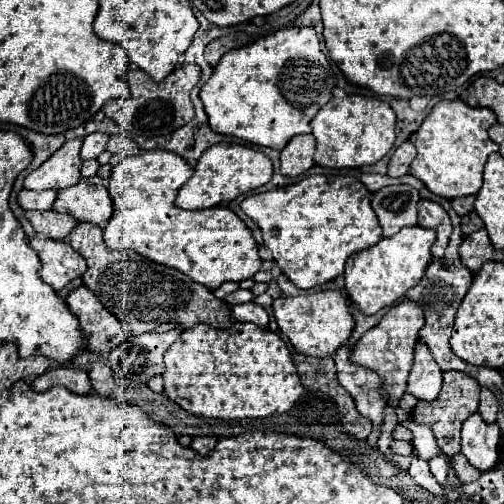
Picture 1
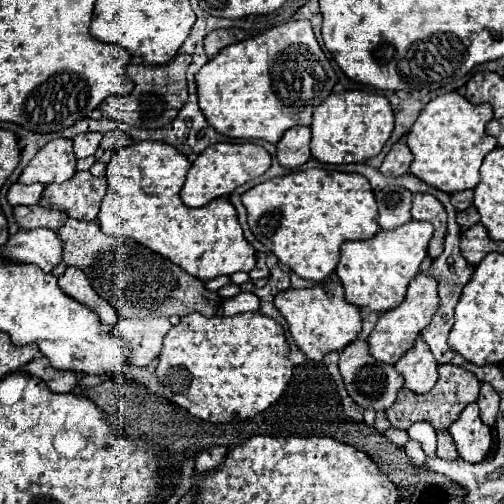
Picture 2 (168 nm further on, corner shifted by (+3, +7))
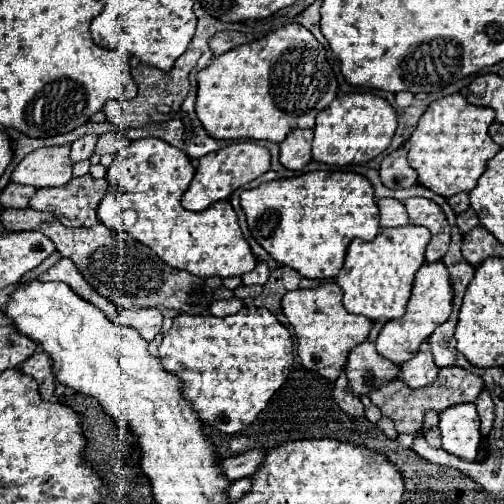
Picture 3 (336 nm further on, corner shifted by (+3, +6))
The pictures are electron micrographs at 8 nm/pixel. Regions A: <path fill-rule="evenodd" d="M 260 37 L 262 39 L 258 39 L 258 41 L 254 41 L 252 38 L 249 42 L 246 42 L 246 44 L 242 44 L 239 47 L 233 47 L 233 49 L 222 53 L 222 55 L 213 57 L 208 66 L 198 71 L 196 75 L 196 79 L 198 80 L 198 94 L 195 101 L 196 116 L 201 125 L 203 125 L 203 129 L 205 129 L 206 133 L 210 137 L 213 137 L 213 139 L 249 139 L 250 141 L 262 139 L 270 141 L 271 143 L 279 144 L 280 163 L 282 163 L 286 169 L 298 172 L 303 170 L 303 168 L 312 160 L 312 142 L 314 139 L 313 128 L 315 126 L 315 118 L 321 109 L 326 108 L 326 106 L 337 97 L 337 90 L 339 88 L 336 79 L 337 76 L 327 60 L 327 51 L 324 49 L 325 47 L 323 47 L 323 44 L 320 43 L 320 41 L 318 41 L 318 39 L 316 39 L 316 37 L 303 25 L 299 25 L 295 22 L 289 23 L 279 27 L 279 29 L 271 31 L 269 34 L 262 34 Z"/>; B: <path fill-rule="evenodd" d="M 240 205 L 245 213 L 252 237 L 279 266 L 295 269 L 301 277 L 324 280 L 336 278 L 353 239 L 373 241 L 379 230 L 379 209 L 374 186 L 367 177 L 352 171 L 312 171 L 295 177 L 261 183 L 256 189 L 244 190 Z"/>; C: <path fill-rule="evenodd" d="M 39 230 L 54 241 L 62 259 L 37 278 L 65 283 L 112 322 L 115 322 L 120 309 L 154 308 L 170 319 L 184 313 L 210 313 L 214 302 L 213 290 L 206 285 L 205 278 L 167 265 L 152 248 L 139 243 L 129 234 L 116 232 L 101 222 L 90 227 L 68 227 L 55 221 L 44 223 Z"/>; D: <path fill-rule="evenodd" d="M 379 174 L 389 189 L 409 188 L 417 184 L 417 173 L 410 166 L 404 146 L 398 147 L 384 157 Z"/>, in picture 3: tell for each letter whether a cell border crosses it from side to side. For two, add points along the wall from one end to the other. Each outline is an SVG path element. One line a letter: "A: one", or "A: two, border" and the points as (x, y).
A: two, border (312, 129), (294, 128), (279, 144)
B: one
C: two, border (62, 258), (69, 258), (83, 278), (117, 309)
D: one

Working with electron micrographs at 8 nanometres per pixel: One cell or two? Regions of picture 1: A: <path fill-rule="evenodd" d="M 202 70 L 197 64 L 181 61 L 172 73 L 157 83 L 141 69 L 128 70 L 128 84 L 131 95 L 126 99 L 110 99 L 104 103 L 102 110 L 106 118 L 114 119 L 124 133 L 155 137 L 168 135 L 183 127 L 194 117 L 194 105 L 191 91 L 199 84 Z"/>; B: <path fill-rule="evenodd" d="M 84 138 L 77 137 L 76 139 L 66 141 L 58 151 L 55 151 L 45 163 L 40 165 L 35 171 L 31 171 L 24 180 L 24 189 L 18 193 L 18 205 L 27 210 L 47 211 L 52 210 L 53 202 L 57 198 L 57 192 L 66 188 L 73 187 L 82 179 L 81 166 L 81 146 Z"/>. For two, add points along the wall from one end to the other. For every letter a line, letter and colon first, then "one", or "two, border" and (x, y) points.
A: one
B: two, border (24, 188), (34, 190), (50, 188), (57, 191)

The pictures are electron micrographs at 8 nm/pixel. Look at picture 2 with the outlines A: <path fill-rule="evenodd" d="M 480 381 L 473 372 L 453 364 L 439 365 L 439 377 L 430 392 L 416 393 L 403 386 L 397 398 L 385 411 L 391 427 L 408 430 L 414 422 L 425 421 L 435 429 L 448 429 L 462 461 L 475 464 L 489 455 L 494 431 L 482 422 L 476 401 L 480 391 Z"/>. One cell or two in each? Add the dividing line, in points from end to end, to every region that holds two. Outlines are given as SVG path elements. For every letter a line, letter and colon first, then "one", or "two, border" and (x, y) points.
A: two, border (475, 403), (471, 402), (447, 428)

